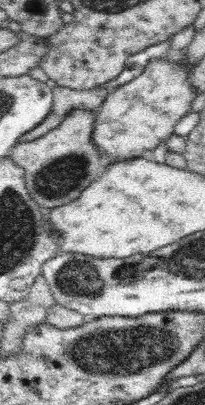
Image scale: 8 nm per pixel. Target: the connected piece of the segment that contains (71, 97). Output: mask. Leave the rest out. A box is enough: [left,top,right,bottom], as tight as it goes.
[19,85,121,142]

